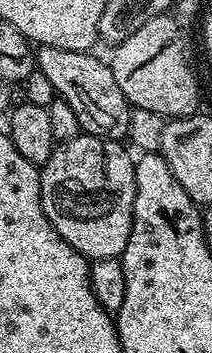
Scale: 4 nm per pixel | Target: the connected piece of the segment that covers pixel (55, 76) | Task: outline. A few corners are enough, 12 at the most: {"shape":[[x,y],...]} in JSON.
{"shape":[[39,46],[37,70],[82,131],[126,139],[130,102],[109,62]]}

